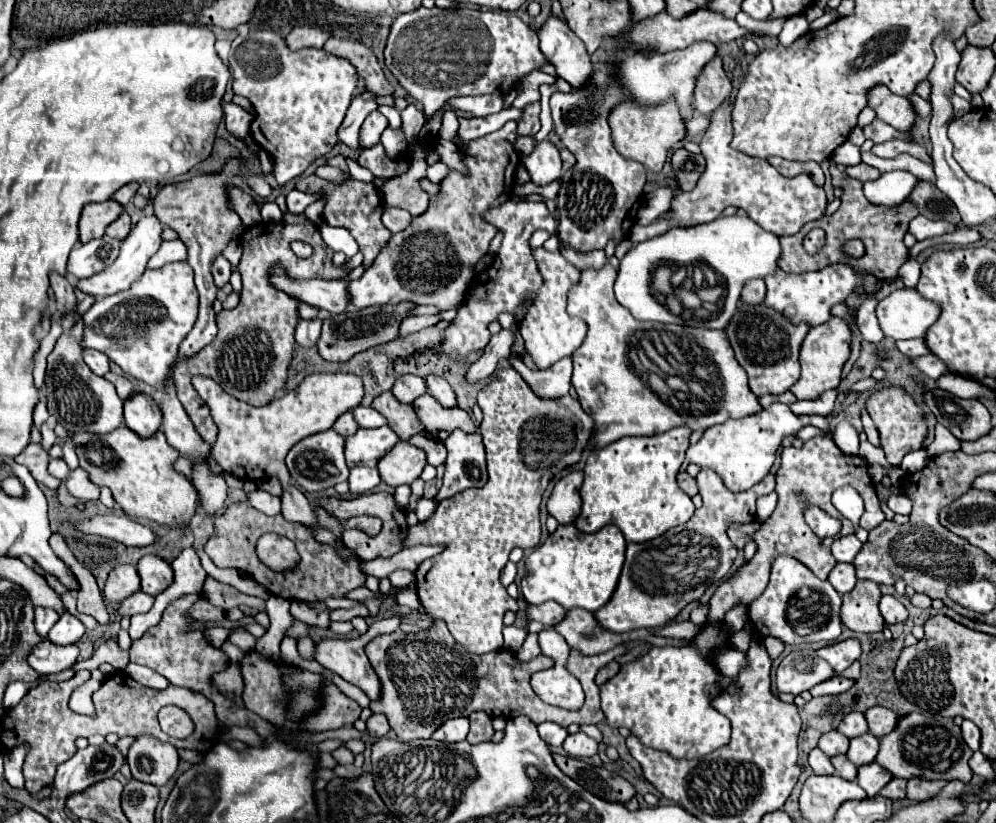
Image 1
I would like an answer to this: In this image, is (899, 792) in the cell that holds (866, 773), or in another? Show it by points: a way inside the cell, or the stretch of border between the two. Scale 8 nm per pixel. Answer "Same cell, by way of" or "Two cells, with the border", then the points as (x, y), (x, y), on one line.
Two cells, with the border (879, 795), (879, 792), (894, 777)

